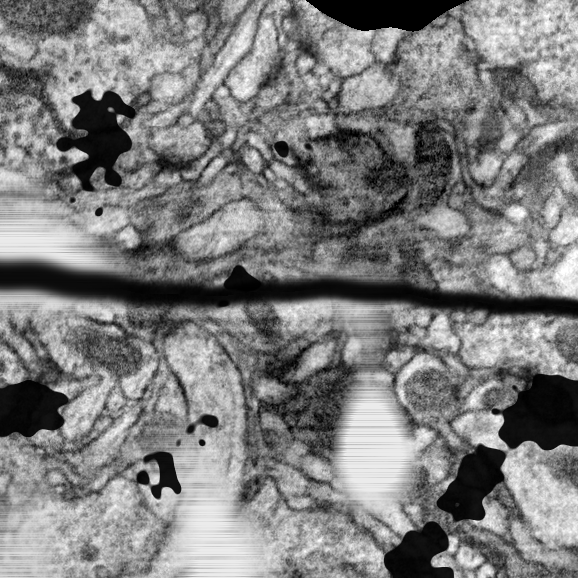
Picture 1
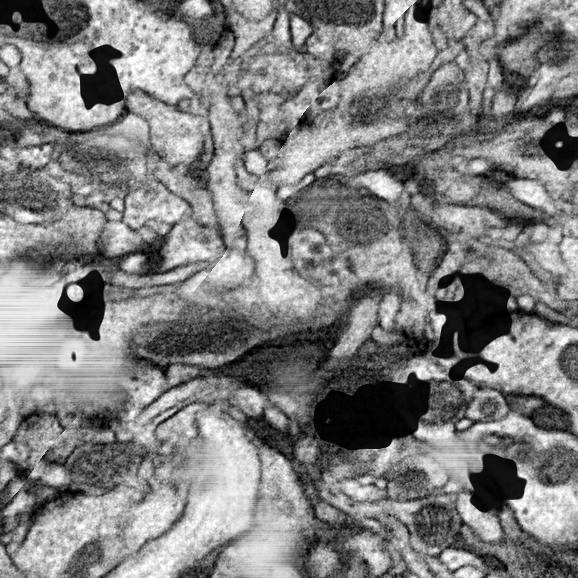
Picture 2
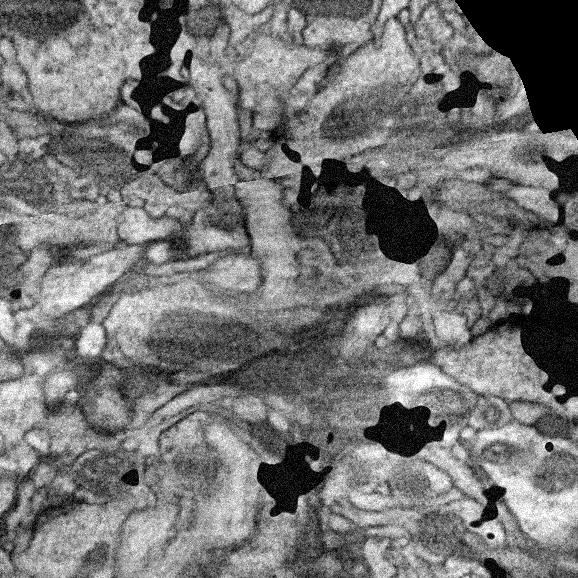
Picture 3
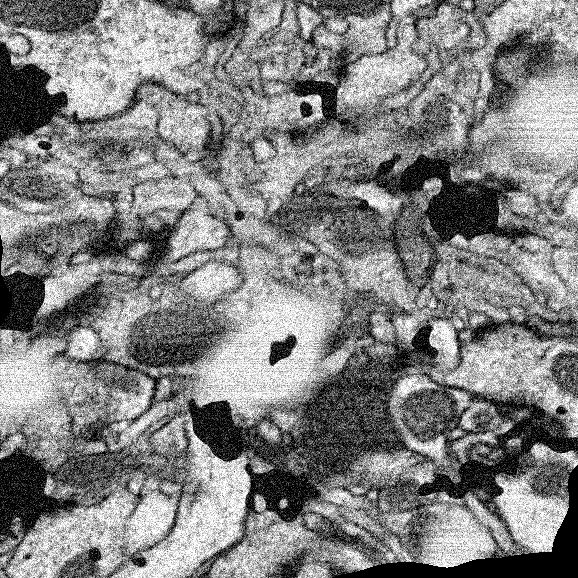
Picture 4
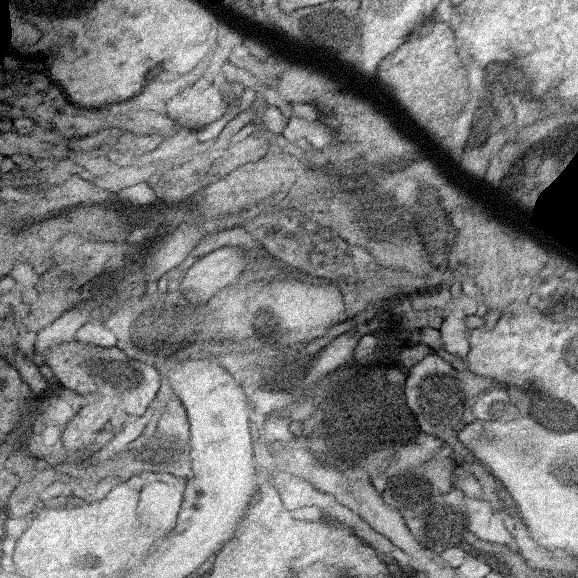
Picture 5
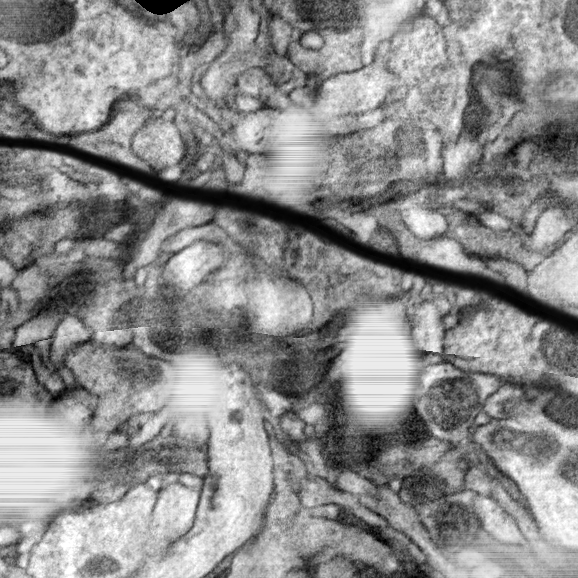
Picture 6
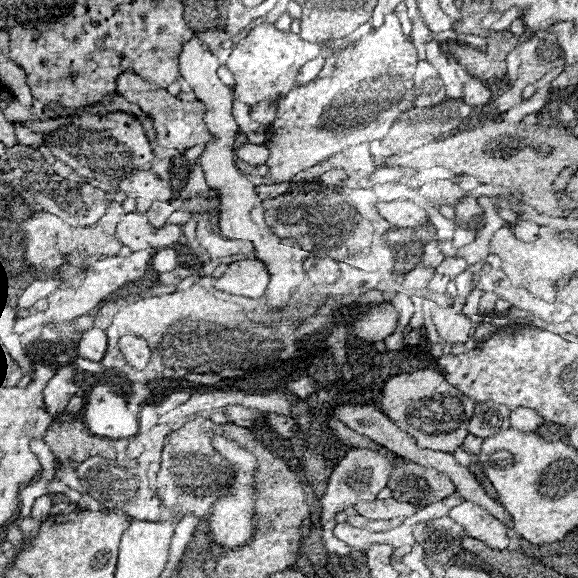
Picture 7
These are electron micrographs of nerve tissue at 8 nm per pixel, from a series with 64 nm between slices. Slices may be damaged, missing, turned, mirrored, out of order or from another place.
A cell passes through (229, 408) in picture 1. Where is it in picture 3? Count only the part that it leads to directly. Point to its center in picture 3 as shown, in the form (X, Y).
(226, 518)

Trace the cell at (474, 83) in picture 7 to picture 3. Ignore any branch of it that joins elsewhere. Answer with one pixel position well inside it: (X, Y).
(482, 107)

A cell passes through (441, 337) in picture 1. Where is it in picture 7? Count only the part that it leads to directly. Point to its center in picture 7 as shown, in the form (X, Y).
(454, 328)

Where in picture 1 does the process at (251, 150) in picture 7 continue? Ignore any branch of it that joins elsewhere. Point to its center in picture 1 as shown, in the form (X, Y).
(250, 158)

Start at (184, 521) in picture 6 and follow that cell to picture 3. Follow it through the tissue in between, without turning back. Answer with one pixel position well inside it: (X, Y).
(147, 534)

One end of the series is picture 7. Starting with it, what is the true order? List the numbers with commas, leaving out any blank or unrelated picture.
7, 3, 2, 4, 6, 5, 1

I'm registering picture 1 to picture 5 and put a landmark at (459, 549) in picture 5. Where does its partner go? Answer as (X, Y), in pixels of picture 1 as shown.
(454, 537)

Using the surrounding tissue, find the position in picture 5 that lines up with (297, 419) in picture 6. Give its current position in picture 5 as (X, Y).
(283, 416)

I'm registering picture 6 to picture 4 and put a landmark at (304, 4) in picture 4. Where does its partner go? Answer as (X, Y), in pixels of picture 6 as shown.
(281, 17)

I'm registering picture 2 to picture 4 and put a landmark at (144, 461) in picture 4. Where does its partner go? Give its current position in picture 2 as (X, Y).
(153, 451)

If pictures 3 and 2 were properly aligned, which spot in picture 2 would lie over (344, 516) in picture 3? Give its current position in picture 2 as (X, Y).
(340, 508)

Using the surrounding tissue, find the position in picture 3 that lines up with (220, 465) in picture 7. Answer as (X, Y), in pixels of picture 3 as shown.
(217, 459)

